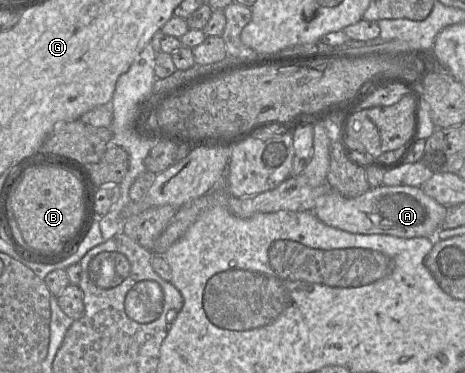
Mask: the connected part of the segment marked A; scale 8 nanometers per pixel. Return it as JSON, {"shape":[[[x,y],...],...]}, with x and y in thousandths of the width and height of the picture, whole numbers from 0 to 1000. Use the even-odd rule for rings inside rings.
{"shape":[[[822,496],[761,531],[710,509],[684,534],[673,571],[695,598],[759,627],[938,638],[961,558],[916,523],[903,501]]]}

